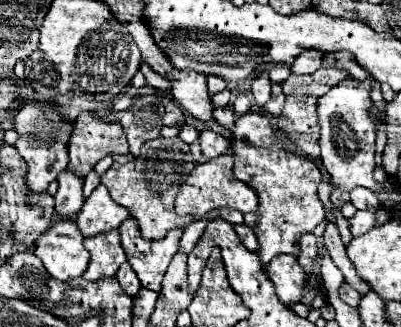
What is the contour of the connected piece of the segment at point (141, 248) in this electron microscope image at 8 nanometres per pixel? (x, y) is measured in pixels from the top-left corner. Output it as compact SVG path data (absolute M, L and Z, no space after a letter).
M125 220L119 228L121 232L121 244L123 244L123 250L127 254L127 262L133 266L135 274L139 276L141 284L149 290L155 290L159 292L161 290L161 282L163 282L163 276L165 276L165 270L173 258L173 254L177 252L177 242L181 240L181 230L185 228L179 228L179 230L169 230L169 234L165 234L165 238L157 240L157 242L147 242L141 238L139 234L139 226L137 226L137 220Z

